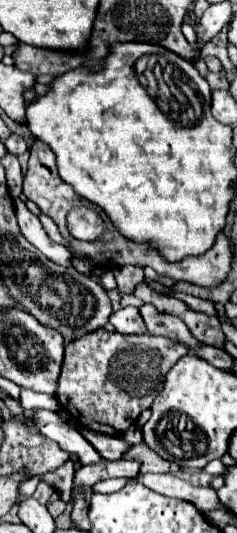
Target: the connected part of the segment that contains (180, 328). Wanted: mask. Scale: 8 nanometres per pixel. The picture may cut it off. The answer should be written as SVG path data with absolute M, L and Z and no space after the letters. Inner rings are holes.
M148 303L140 307L140 315L148 327L148 333L152 333L152 335L164 335L172 341L182 341L182 343L190 345L192 351L202 345L200 341L194 341L194 337L190 337L184 321L180 321L180 317L160 313L158 309L154 309L154 305L148 305Z

